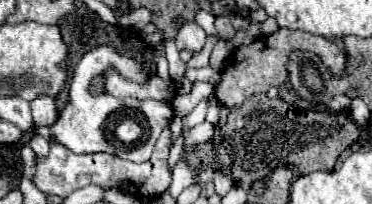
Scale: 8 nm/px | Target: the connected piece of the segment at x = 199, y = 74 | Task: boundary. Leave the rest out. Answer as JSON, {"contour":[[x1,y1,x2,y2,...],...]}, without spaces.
{"contour":[[211,66,197,68,197,70,187,68,185,78,201,78,203,82,209,82,211,86,217,86,217,84,221,82,221,70,215,70,215,68,211,68]]}

